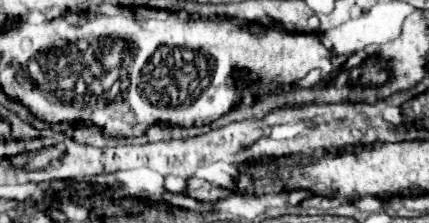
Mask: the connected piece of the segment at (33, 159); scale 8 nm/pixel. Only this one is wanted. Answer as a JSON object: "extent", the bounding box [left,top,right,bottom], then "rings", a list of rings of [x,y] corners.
{"extent":[24,147,64,171],"rings":[[[40,147],[36,151],[24,151],[24,169],[26,171],[36,171],[36,169],[46,169],[52,161],[60,161],[64,157],[64,151],[58,147]]]}

